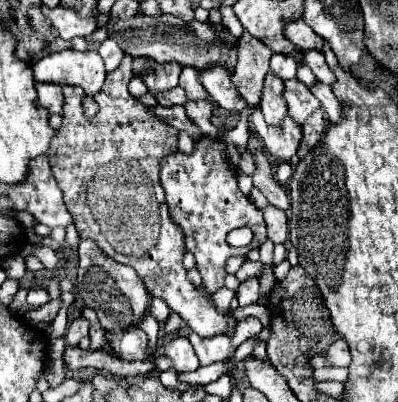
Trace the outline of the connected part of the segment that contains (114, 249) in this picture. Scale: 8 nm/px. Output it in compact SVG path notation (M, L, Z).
M124 56L120 66L114 72L106 74L102 90L94 94L94 100L100 106L94 118L86 118L82 112L84 90L78 86L64 86L64 122L50 142L52 174L64 192L64 204L68 206L68 212L74 218L78 236L94 240L104 252L104 256L108 256L110 260L134 268L136 274L142 278L148 294L152 294L154 298L162 298L168 304L168 308L180 314L196 334L210 338L228 332L228 316L218 312L212 300L188 282L186 270L182 266L182 230L176 228L176 224L170 220L164 190L158 178L162 156L170 154L172 148L178 148L178 130L150 116L148 108L128 92L128 82L134 74L132 60L132 56Z

